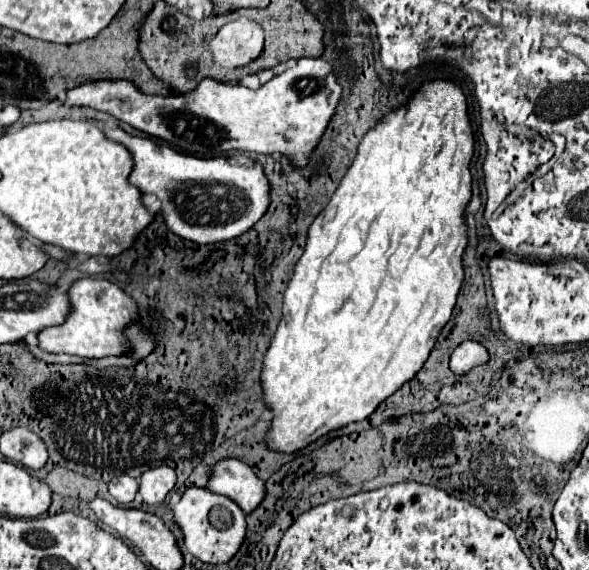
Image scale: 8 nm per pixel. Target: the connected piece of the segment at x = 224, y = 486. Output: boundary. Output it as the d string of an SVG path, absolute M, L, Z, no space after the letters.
M233 458L221 460L213 468L207 488L237 502L245 514L251 514L265 498L265 482L247 464Z

